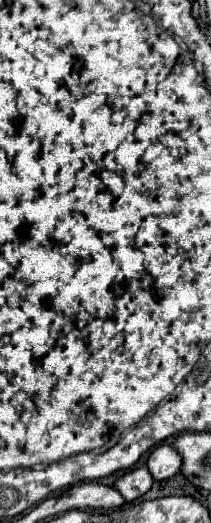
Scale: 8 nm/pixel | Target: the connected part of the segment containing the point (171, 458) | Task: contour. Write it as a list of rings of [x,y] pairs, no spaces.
[[[162,444],[162,446],[152,450],[146,464],[148,464],[154,480],[168,480],[168,478],[172,478],[174,474],[180,472],[182,458],[180,458],[178,450],[174,450],[168,444]]]

